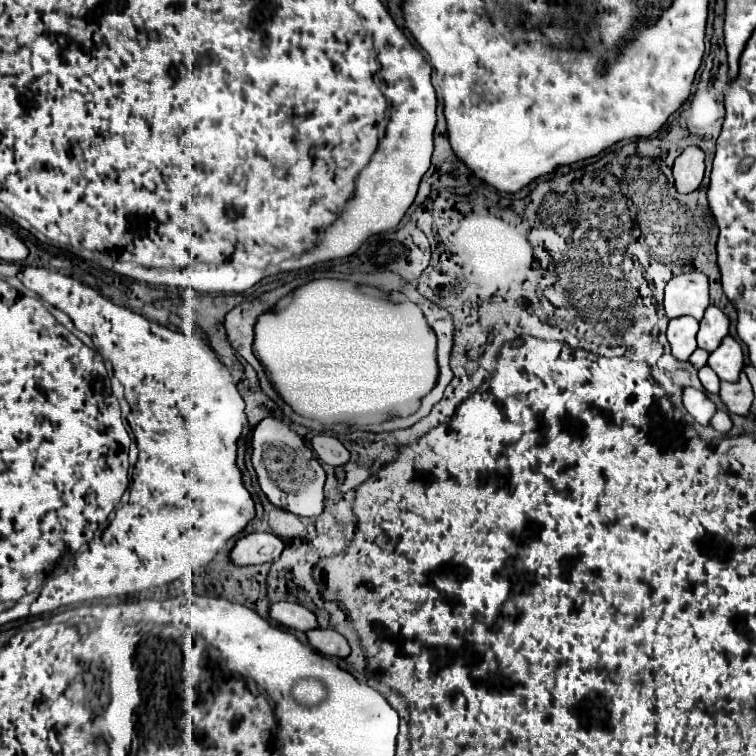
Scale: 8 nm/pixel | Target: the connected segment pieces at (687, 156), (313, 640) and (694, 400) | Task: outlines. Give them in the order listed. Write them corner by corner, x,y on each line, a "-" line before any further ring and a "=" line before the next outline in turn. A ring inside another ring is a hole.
697,146
685,148
679,158
673,164
673,178
675,178
675,188
681,194
689,194
699,188
703,180
703,170
705,170
705,154
=
309,630
307,638
309,638
309,644
323,656
347,658
351,654
347,640
335,630
=
685,388
685,392
683,392
683,404
685,404
687,412
693,416
693,420
699,422
701,426
709,426
711,418
717,412
715,404
707,398
707,394
701,392
701,390
697,390
697,388

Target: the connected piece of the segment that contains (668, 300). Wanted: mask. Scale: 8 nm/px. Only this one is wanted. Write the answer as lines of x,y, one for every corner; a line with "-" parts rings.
693,270
671,278
665,286
665,312
669,318
693,316
703,318
709,306
709,284
707,276

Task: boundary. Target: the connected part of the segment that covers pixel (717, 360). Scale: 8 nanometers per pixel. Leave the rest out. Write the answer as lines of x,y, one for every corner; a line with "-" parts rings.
725,336
723,342
721,342
721,346
715,352
711,352
709,366
715,370
715,374
721,380
735,382
739,378
741,368
743,368
741,346
731,336

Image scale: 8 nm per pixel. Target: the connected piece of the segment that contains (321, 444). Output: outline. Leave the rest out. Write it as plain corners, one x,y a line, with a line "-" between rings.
319,434
311,440
313,450
317,452
319,460
331,466
343,466
349,460
349,450
331,434

